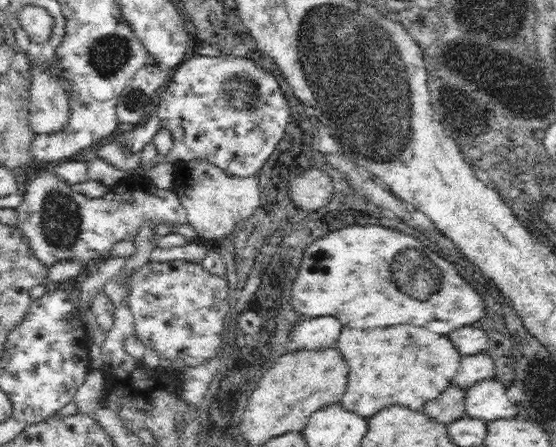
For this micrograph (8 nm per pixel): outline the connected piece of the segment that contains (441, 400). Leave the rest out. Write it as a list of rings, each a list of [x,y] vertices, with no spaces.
[[[448,387],[442,395],[422,407],[428,419],[434,419],[442,425],[447,425],[465,417],[464,413],[465,390],[460,387]]]

